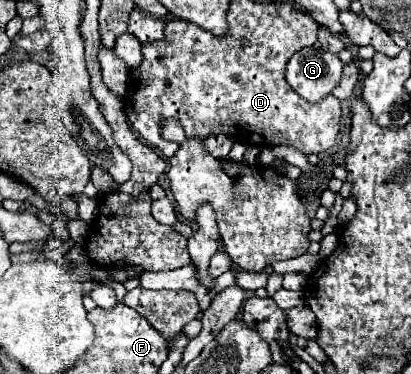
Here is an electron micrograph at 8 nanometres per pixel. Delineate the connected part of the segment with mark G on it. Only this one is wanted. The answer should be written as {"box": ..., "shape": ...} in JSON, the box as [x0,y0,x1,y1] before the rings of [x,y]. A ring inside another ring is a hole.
{"box":[285,46,343,102],"shape":[[[309,46],[291,56],[291,60],[287,62],[285,78],[301,98],[319,102],[327,94],[331,94],[335,82],[339,82],[341,70],[343,62],[339,60],[339,56]]]}

